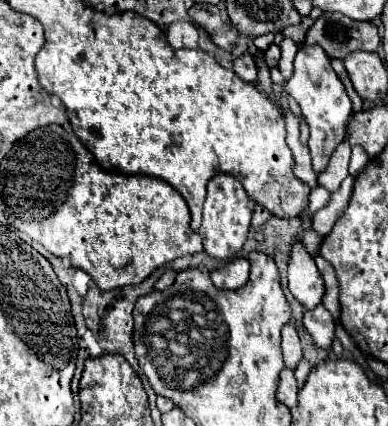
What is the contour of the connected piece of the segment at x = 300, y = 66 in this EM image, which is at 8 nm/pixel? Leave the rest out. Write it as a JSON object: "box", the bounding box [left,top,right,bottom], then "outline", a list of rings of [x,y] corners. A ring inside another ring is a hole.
{"box":[285,46,353,174],"outline":[[[301,46],[299,48],[299,52],[295,56],[293,76],[289,78],[289,82],[285,82],[285,92],[291,98],[295,98],[295,102],[299,104],[299,108],[303,112],[303,118],[311,130],[311,138],[309,138],[307,146],[311,150],[313,170],[315,170],[315,174],[321,174],[327,168],[329,158],[335,152],[335,148],[345,140],[347,120],[353,114],[351,100],[343,88],[339,76],[331,68],[329,56],[325,54],[323,48],[317,48],[317,46]]]}

